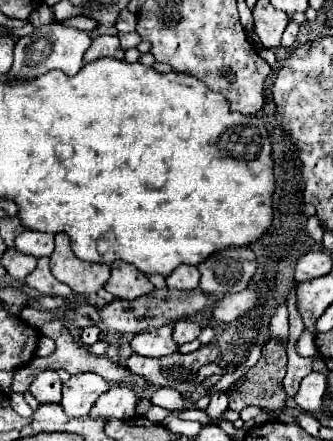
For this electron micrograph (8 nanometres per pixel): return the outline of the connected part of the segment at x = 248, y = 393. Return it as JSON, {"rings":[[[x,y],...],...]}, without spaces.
{"rings":[[[269,340],[263,346],[263,352],[261,352],[261,358],[257,360],[257,364],[253,368],[249,368],[247,374],[229,388],[229,392],[227,392],[229,408],[237,410],[237,412],[241,412],[247,406],[259,406],[263,410],[283,408],[283,404],[285,404],[285,390],[283,390],[285,372],[287,372],[287,352],[277,340]]]}

